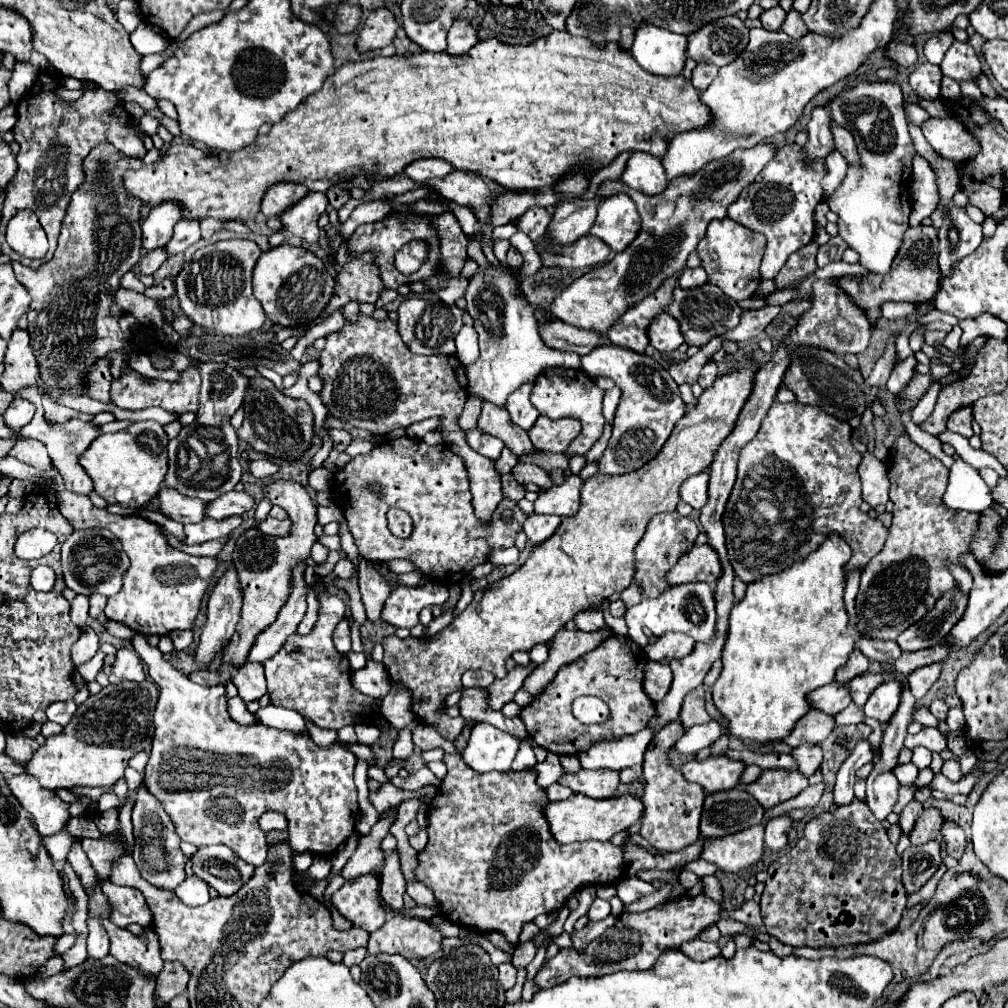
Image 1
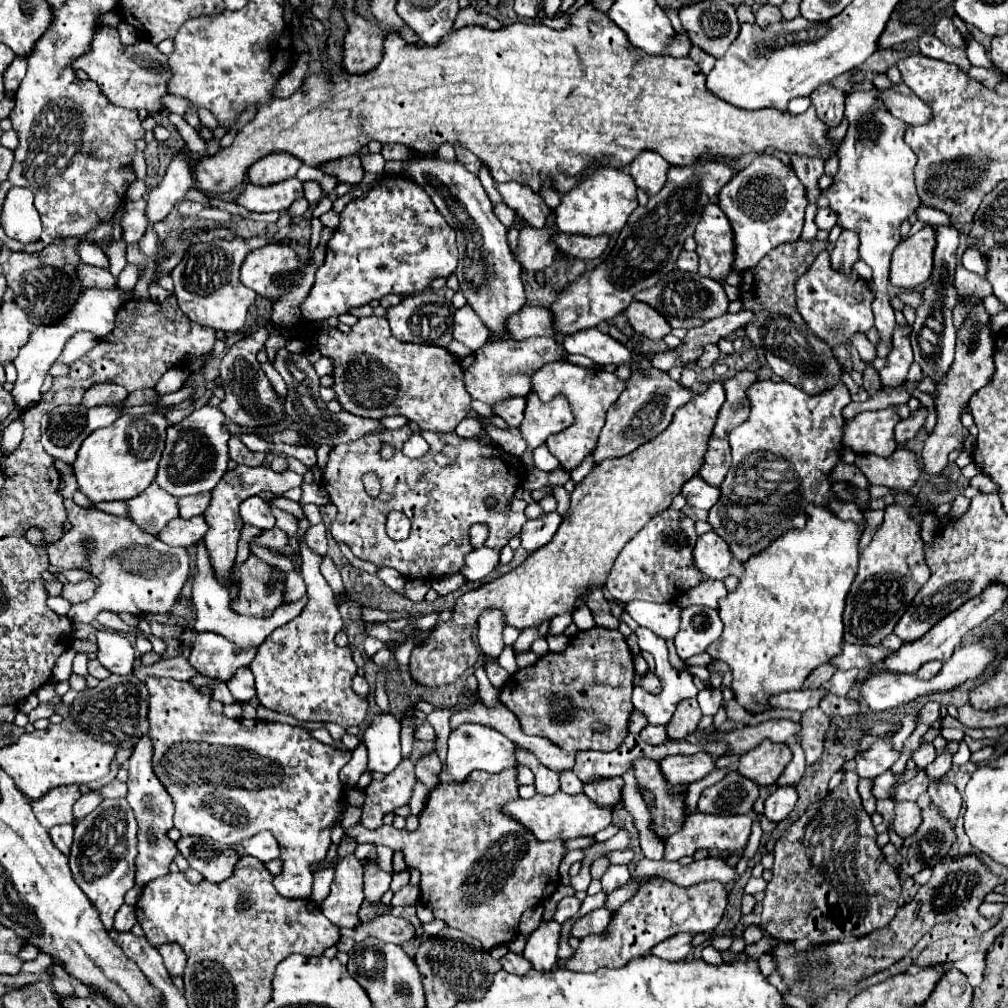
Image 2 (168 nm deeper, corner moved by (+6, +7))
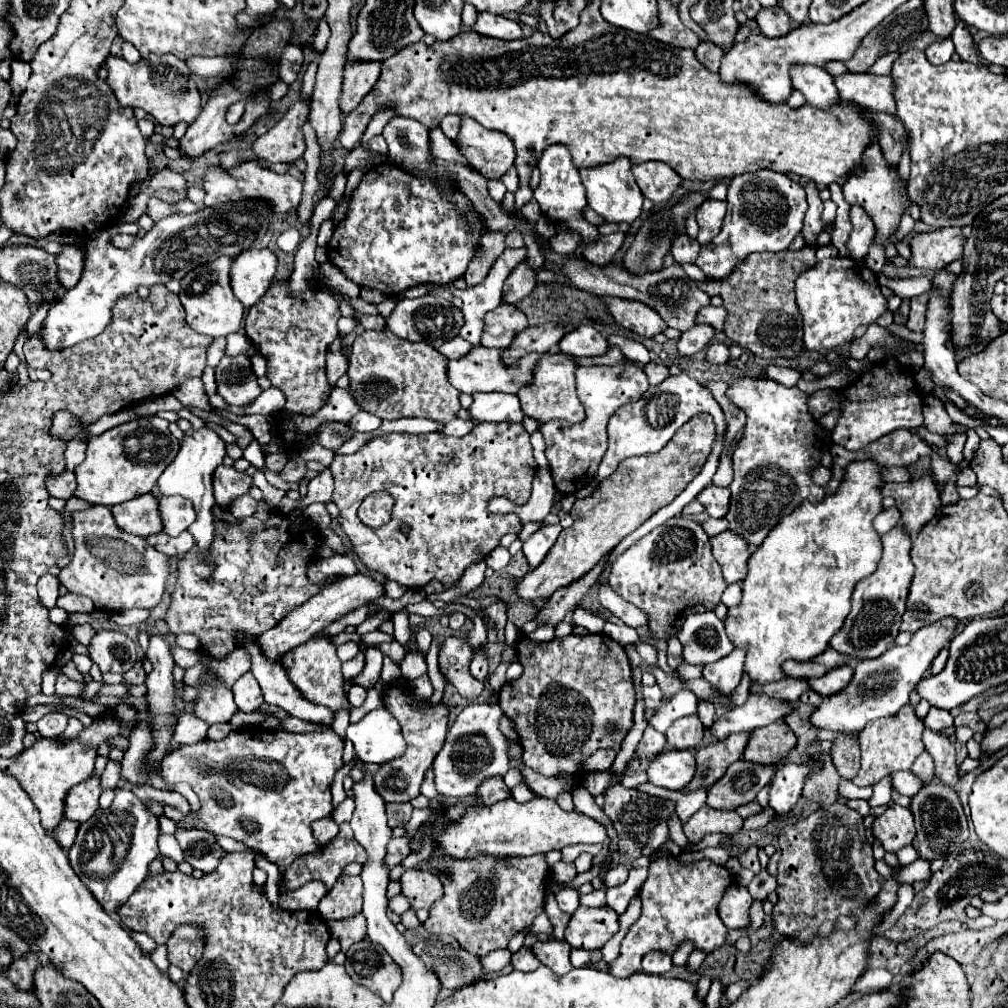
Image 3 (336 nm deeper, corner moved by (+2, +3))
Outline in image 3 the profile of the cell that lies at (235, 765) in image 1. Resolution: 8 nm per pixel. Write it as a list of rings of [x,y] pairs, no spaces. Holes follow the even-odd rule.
[[[250,727],[242,731],[232,731],[222,741],[204,739],[198,745],[188,745],[168,753],[162,761],[162,777],[166,783],[188,783],[194,793],[200,797],[200,811],[182,813],[170,806],[164,808],[168,819],[176,823],[178,829],[202,829],[212,835],[226,835],[236,841],[242,841],[256,853],[266,855],[268,861],[278,865],[278,903],[286,911],[316,911],[318,901],[328,893],[324,883],[306,883],[298,889],[286,889],[286,869],[294,859],[314,853],[320,849],[318,839],[312,835],[312,823],[326,817],[332,811],[332,783],[334,775],[342,769],[344,759],[344,741],[334,731],[316,731],[316,733],[288,733],[288,731],[270,731],[264,727]]]

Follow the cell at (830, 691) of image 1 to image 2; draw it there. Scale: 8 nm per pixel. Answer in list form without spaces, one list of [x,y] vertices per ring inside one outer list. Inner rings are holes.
[[[798,689],[798,691],[780,693],[776,697],[770,697],[770,709],[790,709],[790,711],[804,713],[806,709],[818,705],[824,695],[826,695],[826,691],[822,691],[822,689],[816,689],[816,691]]]

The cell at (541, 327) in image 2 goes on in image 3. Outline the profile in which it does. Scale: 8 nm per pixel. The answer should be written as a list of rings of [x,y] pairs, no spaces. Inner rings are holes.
[[[500,303],[498,309],[490,311],[484,319],[486,327],[482,333],[482,345],[484,347],[508,347],[510,341],[514,341],[516,333],[520,333],[522,329],[528,329],[528,321],[526,315],[516,307],[516,305],[506,305]]]

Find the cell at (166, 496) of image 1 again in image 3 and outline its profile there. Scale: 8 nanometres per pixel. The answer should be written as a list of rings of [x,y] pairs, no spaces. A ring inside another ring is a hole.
[[[154,493],[114,505],[112,515],[120,529],[138,537],[148,537],[162,531],[162,517],[158,517],[158,497]]]

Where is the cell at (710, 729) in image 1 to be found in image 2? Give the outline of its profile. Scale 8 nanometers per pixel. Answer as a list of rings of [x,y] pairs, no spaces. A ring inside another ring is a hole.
[[[704,689],[698,693],[697,701],[703,715],[714,716],[722,705],[722,689]]]

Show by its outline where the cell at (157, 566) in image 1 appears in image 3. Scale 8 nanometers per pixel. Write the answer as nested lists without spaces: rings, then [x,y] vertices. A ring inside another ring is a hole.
[[[94,505],[86,511],[76,511],[72,525],[74,525],[72,539],[76,547],[74,547],[70,565],[64,567],[62,573],[58,575],[58,581],[66,589],[72,589],[72,593],[90,597],[98,611],[120,611],[120,609],[136,609],[136,607],[152,609],[162,601],[164,587],[170,577],[170,557],[166,557],[164,553],[158,553],[152,545],[146,545],[146,539],[118,529],[110,507]]]

